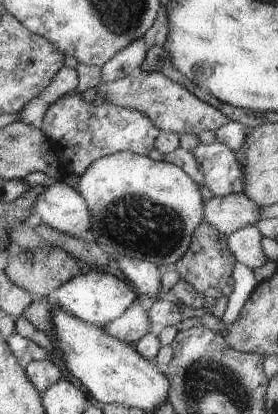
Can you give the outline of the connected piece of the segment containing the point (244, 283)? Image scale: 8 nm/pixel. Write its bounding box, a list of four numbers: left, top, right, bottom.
[222,262,260,327]

